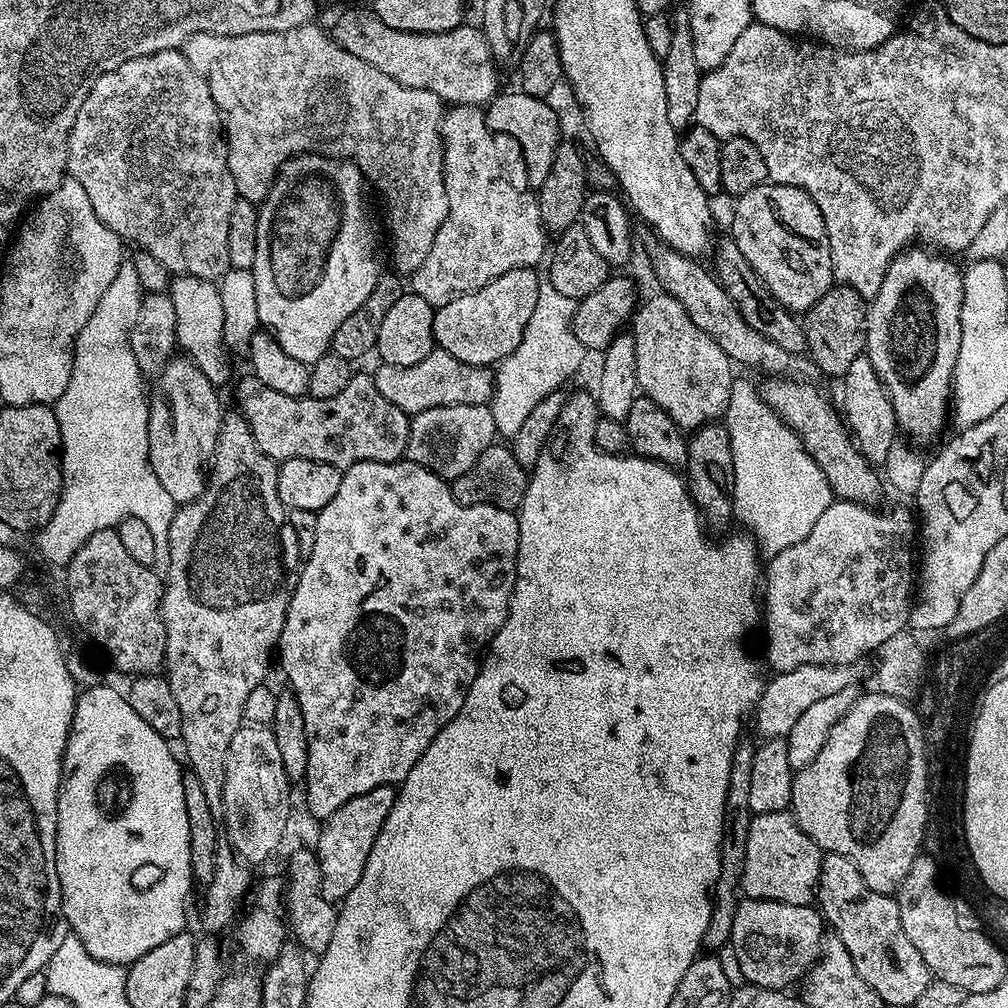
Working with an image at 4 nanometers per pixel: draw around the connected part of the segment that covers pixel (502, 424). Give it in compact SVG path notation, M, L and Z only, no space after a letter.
M541 279L538 303L534 306L534 314L530 314L530 322L522 334L522 342L514 346L514 350L500 361L494 372L490 407L494 414L497 437L510 438L518 434L534 406L538 406L538 402L542 402L546 394L561 391L565 387L563 384L579 370L580 363L586 357L586 350L582 342L574 338L572 329L577 303L574 298L566 298L566 294L554 290L548 279Z

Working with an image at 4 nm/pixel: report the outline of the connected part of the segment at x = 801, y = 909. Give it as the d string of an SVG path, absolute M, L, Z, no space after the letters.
M744 898L736 905L734 930L730 946L738 954L742 974L749 984L763 988L791 989L792 983L803 981L820 959L826 939L826 921L815 907L787 904L773 900Z

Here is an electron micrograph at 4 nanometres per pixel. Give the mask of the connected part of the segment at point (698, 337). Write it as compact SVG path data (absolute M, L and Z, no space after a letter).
M667 294L659 295L650 297L645 304L643 301L630 321L636 340L639 391L658 402L681 430L695 430L723 417L730 402L734 364L710 334L690 322L682 302Z

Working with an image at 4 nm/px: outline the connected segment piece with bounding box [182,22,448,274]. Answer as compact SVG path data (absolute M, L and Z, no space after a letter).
M309 22L298 26L294 30L285 32L255 32L254 34L238 34L237 36L219 36L209 32L194 34L184 43L183 53L186 62L202 74L204 81L210 86L210 94L214 102L220 108L220 114L224 122L224 134L228 142L228 161L230 162L230 174L234 174L234 186L236 195L241 200L260 205L266 198L266 194L272 188L277 172L284 167L287 160L301 154L319 154L339 158L345 162L351 162L359 168L365 181L372 184L380 191L384 204L388 207L388 232L392 235L392 264L397 273L411 274L422 266L426 254L430 254L430 246L434 246L434 234L442 226L442 222L448 213L448 199L446 198L446 182L444 181L444 140L440 137L440 123L444 120L445 105L438 98L438 94L430 94L430 90L418 90L410 86L402 86L402 82L394 82L382 70L370 66L370 62L362 62L358 54L350 54L327 31L315 28L315 23Z

